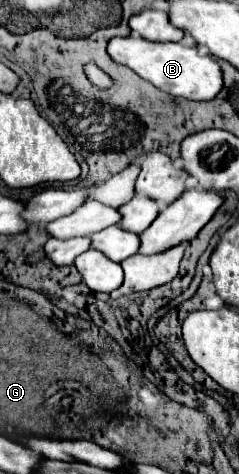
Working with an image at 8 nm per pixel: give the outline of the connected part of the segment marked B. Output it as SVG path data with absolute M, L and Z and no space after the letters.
M112 38L108 42L108 54L114 62L128 66L144 80L152 82L162 92L168 92L178 98L188 98L196 102L212 100L222 90L222 68L208 56L200 54L196 48L186 48L176 42L150 42L144 38Z

